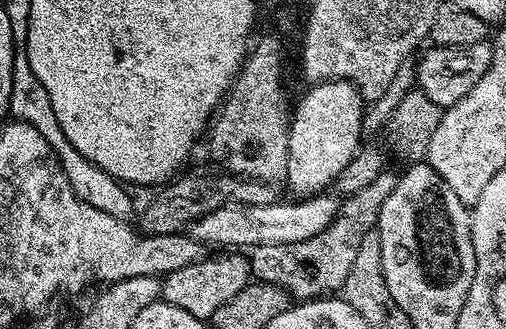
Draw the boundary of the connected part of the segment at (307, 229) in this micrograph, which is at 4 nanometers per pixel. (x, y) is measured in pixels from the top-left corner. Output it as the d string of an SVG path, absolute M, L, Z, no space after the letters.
M315 195L301 199L286 201L279 199L267 205L225 205L189 226L189 236L195 237L205 246L218 247L253 247L255 245L283 245L310 239L312 235L320 235L334 222L338 216L339 198Z

